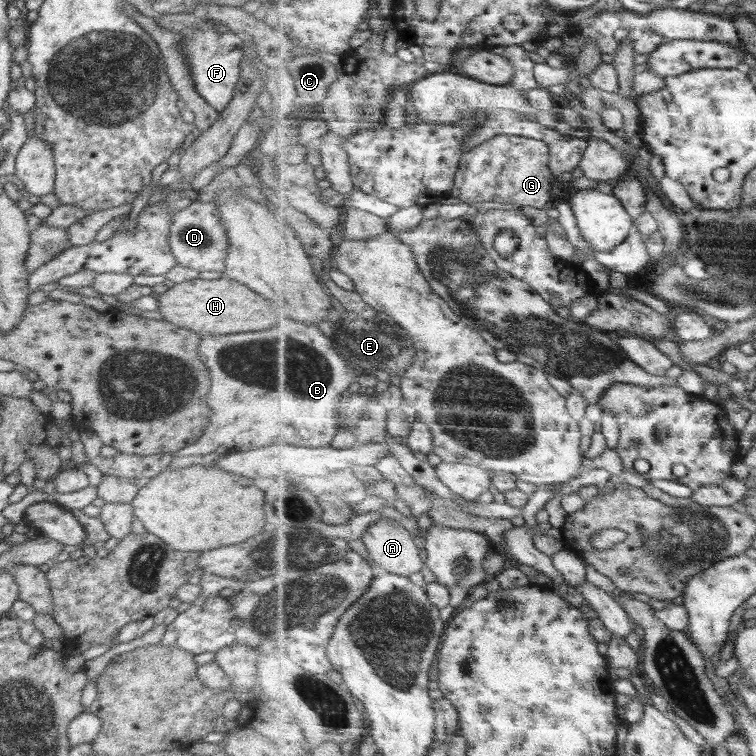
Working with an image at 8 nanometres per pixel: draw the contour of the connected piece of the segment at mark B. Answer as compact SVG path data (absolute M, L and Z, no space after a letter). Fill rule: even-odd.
M290 320L288 326L286 326L286 322L280 322L280 326L274 326L274 328L264 330L264 332L240 332L240 334L228 334L228 336L201 336L201 338L202 340L198 344L198 353L201 354L204 362L206 362L205 365L208 367L211 382L210 392L207 394L207 403L211 412L210 424L204 430L204 434L198 438L198 442L177 450L174 453L174 458L210 454L211 452L216 452L220 446L224 446L231 451L254 450L270 446L270 444L295 444L312 448L331 446L332 440L336 438L336 434L340 430L338 426L338 414L340 414L338 404L340 404L342 396L346 395L348 388L352 388L352 384L357 382L359 372L342 358L342 354L338 353L338 350L335 348L334 340L328 338L316 323L312 325L310 323L298 322L298 320Z

